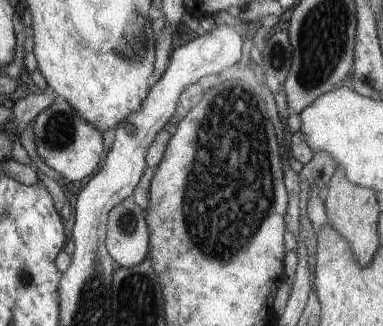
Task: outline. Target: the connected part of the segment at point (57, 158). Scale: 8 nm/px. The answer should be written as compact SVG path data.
M63 98L44 108L33 118L33 141L36 155L43 163L57 172L61 179L73 183L93 173L101 161L103 151L103 132L89 125L77 115L77 111Z

